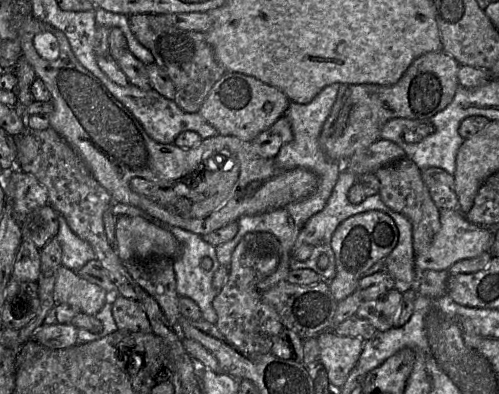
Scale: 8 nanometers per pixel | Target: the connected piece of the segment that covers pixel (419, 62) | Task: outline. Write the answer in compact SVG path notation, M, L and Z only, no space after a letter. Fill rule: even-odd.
M443 50L424 53L417 57L393 85L341 84L332 110L323 124L319 144L322 151L332 160L343 162L356 152L370 146L380 138L384 124L393 118L427 119L446 108L458 88L460 64Z

